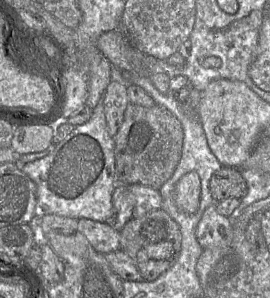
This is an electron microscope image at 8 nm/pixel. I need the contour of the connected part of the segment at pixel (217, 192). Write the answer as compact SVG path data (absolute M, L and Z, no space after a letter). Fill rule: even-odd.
M222 166L212 174L209 190L215 202L226 198L241 199L247 193L247 184L240 169Z

